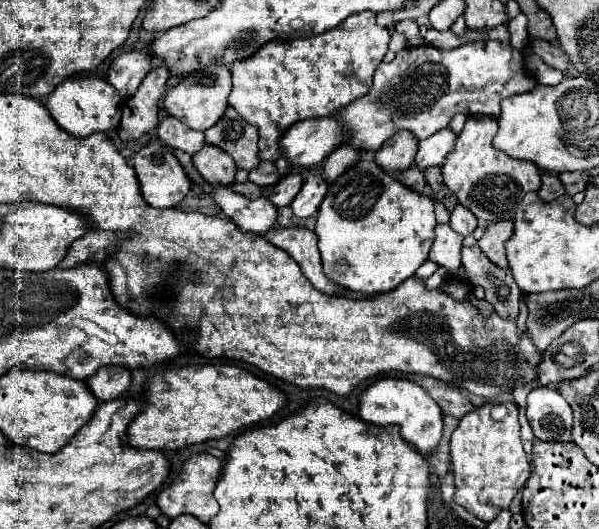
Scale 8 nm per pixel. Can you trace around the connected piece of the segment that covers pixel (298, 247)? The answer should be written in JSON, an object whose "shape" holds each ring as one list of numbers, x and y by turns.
{"shape":[[278,225,278,229,274,229,274,233,270,233,270,237,266,237,266,241,284,249,286,253,290,253,296,259,296,263,300,265,302,273,310,279,310,283,316,289,320,289,322,293,328,293,328,295,338,293,338,285,332,283,330,279,326,279,322,273,320,251,316,245,318,239,316,239,314,231,300,227,300,225,292,225,292,227]]}

